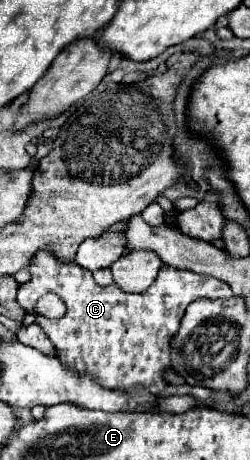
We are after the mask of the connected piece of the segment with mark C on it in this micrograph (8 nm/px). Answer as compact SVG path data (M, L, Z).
M39 252L29 272L31 282L19 286L17 302L25 312L31 312L39 296L47 292L61 296L67 304L67 314L59 320L41 316L37 324L55 344L63 364L79 368L79 372L95 372L99 384L107 384L107 388L133 388L135 384L143 384L151 388L151 392L161 394L165 388L161 374L169 368L169 340L177 332L185 308L197 298L231 298L231 288L227 288L225 282L171 266L163 266L153 286L143 294L129 294L119 286L99 286L91 272L73 262L65 264L55 260L51 252Z

